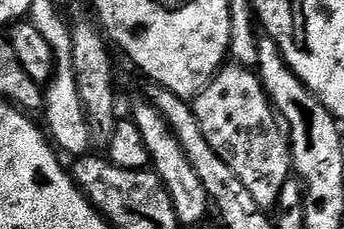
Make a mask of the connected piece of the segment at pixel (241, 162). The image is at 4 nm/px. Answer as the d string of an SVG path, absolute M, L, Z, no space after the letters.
M223 65L211 78L210 83L192 99L192 105L196 120L204 132L204 140L208 140L212 152L216 152L216 156L220 156L220 160L224 160L224 164L228 164L228 168L236 172L240 184L248 188L252 200L256 200L256 204L260 204L262 210L269 211L270 206L277 207L281 190L292 178L290 139L273 104L270 103L266 90L262 87L262 79L249 66Z

